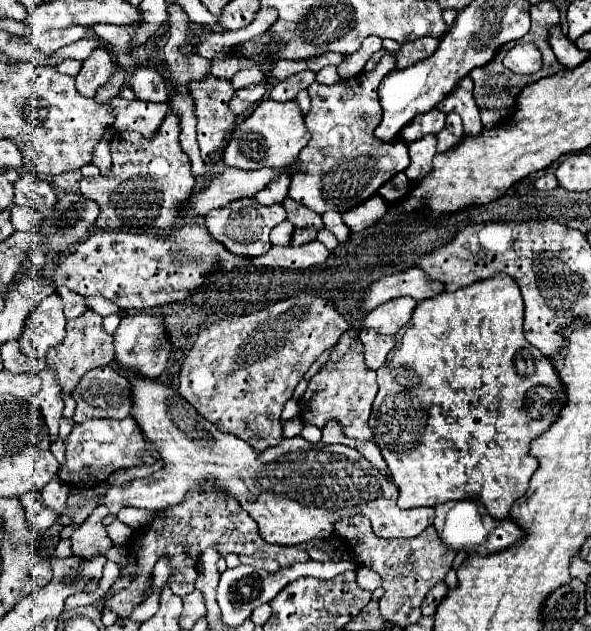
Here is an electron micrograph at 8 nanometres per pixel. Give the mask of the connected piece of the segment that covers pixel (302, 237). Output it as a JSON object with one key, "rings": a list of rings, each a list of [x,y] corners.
{"rings":[[[295,229],[291,237],[291,245],[303,245],[303,243],[313,241],[315,237],[317,237],[317,231],[313,229]]]}

